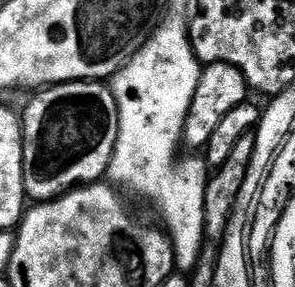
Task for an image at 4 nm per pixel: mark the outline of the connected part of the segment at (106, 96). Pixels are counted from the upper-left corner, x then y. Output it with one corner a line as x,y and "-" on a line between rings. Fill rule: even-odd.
88,80
86,82
61,82
57,86
49,86
40,89
34,95
35,98
27,106
27,111
22,111
21,121
23,123
23,192
32,203
49,202
53,198
62,198
64,194
88,184
95,184
99,178
108,173
111,165
111,157
117,144
117,132
119,131
119,109
115,103
115,98
111,94
110,85
99,80

